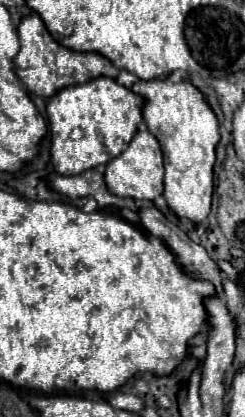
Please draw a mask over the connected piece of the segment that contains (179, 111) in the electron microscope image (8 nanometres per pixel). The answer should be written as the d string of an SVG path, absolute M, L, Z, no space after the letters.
M159 79L139 81L131 91L143 97L143 121L163 147L167 159L167 163L163 163L163 197L169 209L179 219L201 225L211 211L215 147L219 143L219 125L213 109L207 105L201 91L187 81L179 85Z

